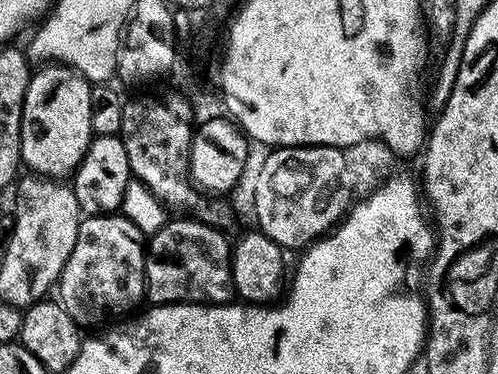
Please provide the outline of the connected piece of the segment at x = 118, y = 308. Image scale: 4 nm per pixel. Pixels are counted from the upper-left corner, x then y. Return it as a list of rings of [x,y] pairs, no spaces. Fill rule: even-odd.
[[[88,215],[78,227],[78,239],[70,259],[60,272],[60,306],[81,327],[100,325],[131,314],[136,304],[145,300],[145,242],[134,223],[123,215]],[[111,317],[116,317],[112,318]],[[109,320],[109,321],[108,321]],[[103,321],[108,321],[104,322]]]

